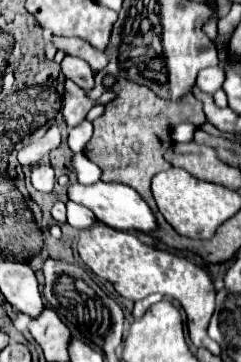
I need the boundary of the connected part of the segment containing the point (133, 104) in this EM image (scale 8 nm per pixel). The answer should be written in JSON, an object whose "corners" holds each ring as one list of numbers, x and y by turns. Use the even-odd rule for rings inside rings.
{"corners":[[117,77,117,81,111,85,111,91,115,93,115,99,109,101,105,105,103,115,93,121,95,133,85,149,85,155,103,169,103,179,111,179,111,181,129,185,143,199,147,199,149,207,157,215,159,231,161,231,159,235,153,235,153,237,159,241,163,241,163,237,165,239,169,237,167,245,175,249,175,239,179,239,175,235,177,231,171,225,165,227,163,217,159,217,157,205,155,205,155,199,151,193,151,179,153,179,153,175,157,175,165,169,171,169,171,163,165,161,163,153,167,151,167,147,173,145,171,143,173,127,177,127,183,121,205,121,203,105,193,93,183,95,183,99,179,99,179,101,159,99,149,87,127,81,123,77],[171,239,173,239,173,245,171,245]]}

